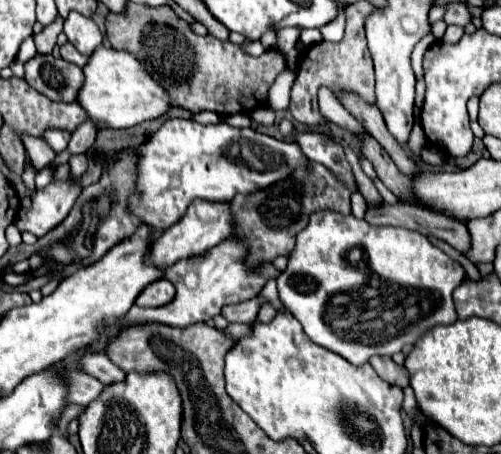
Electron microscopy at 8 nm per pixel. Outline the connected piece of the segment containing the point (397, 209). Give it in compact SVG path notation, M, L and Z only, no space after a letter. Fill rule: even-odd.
M383 202L375 208L369 208L365 214L365 220L369 220L369 224L377 224L377 226L387 226L387 224L401 226L401 228L421 232L425 236L435 236L463 254L469 252L469 248L471 248L471 236L469 236L465 222L451 220L445 214L431 212L421 206L411 206L411 204L403 204L403 202L399 202L399 204Z

